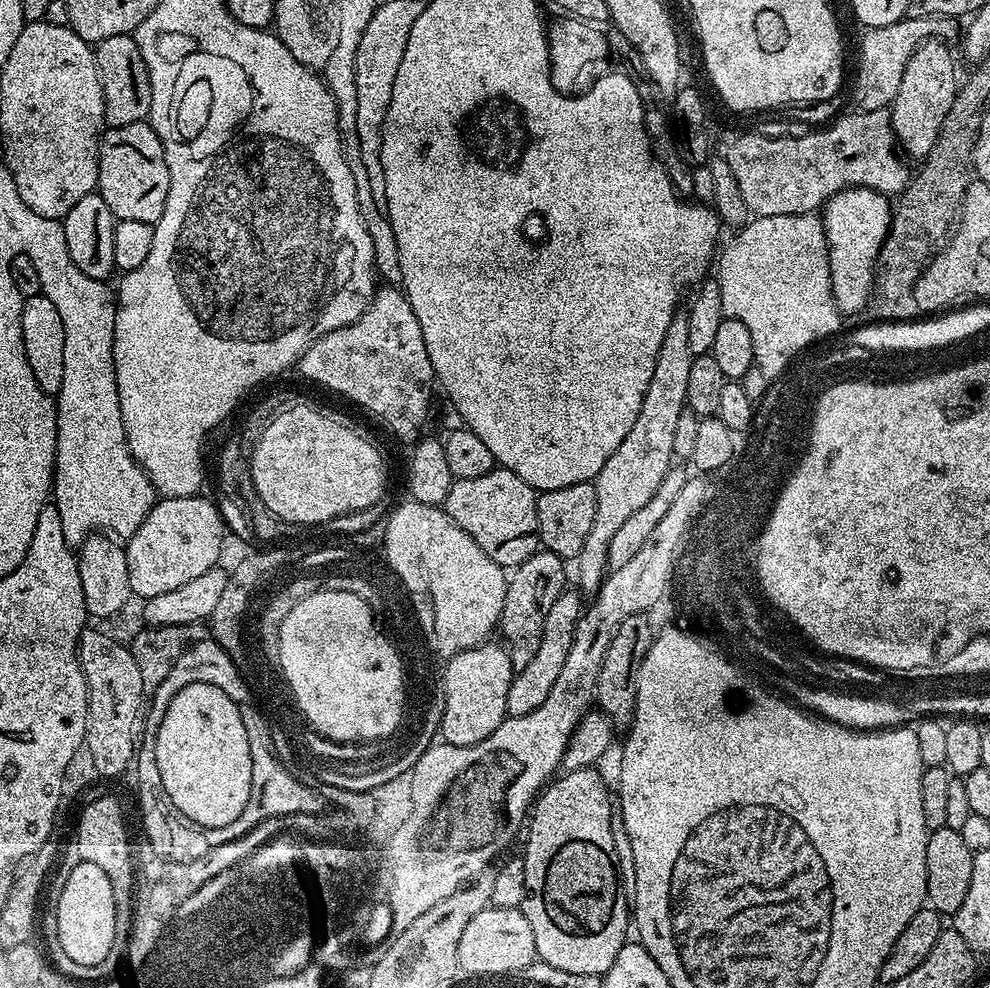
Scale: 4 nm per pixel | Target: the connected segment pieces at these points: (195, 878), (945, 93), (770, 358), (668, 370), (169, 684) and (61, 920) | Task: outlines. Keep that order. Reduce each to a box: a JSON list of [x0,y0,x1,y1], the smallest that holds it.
[[129,817,282,958],[890,38,958,162],[714,212,842,378],[574,311,692,594],[132,638,252,808],[58,860,116,969]]

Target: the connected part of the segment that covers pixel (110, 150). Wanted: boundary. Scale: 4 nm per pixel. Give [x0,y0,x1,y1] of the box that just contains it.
[98,122,170,226]

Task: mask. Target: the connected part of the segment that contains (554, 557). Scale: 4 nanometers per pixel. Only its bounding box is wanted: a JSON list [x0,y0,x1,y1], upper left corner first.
[498,550,566,673]

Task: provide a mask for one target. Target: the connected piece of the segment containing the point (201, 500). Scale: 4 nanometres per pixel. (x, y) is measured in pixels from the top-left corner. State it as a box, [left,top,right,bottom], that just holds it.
[123,496,209,580]

